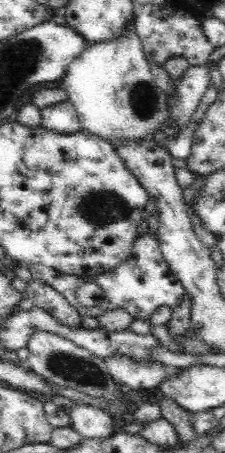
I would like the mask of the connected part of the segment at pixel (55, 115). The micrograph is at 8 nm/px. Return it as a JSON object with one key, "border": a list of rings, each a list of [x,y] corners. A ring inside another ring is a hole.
{"border":[[[68,97],[56,105],[44,107],[40,118],[44,128],[58,134],[72,134],[81,130],[78,114]]]}

